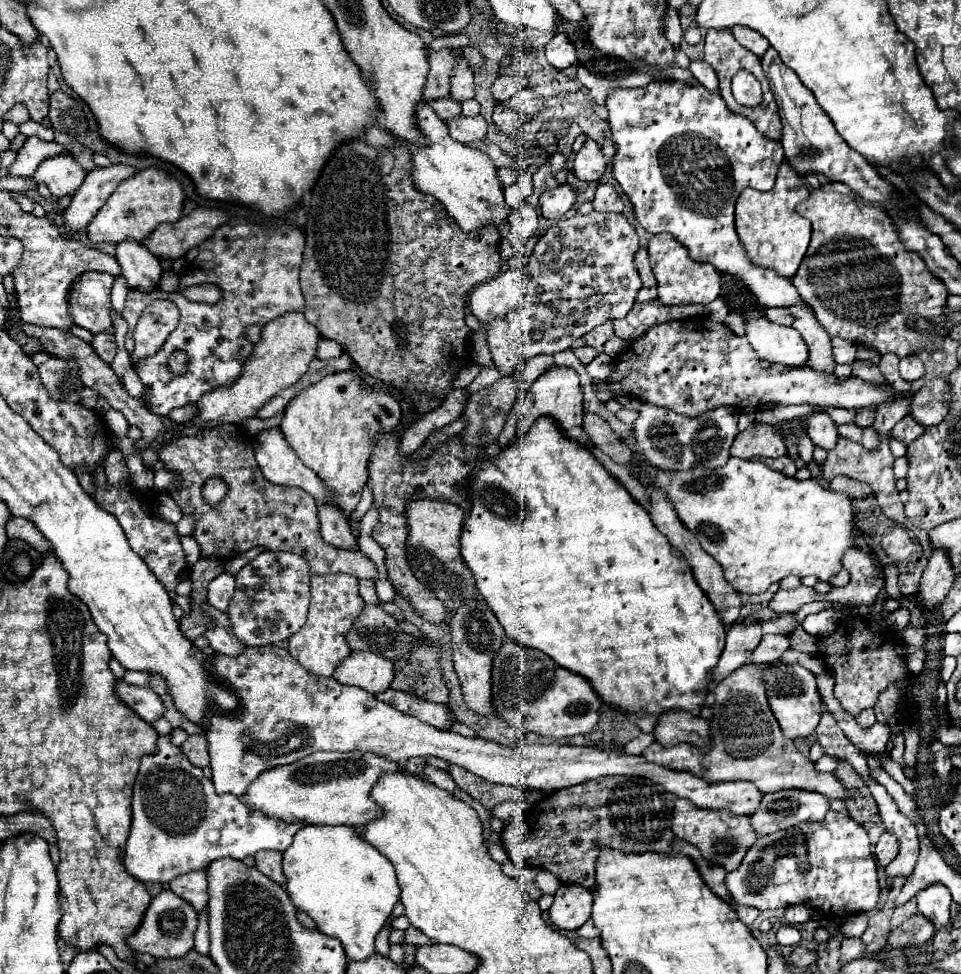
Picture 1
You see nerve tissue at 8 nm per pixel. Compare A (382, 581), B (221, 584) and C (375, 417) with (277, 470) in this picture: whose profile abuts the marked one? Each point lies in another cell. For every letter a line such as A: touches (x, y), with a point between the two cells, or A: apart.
A: apart
B: apart
C: touches (305, 464)

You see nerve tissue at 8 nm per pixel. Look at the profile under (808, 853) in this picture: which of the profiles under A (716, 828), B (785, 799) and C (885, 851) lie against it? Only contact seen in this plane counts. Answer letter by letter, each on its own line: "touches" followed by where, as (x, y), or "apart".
A: touches (743, 856)
B: touches (794, 826)
C: touches (874, 857)

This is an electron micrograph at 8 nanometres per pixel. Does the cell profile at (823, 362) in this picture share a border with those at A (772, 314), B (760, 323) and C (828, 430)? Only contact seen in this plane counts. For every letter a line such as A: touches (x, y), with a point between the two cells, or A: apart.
A: touches (792, 316)
B: touches (804, 341)
C: apart

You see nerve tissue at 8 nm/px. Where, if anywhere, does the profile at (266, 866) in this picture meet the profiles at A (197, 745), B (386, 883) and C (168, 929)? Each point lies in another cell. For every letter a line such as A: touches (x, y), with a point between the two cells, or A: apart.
A: apart
B: touches (282, 869)
C: apart

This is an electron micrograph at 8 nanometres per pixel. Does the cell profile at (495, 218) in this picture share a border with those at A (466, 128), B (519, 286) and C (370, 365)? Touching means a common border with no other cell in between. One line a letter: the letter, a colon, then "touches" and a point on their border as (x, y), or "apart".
A: touches (454, 138)
B: apart
C: touches (439, 200)

